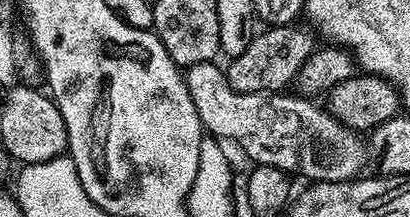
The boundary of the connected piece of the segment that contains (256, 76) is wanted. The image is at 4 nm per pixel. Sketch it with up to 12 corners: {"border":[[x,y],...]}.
{"border":[[298,25],[254,34],[224,73],[239,93],[281,93],[315,50]]}

